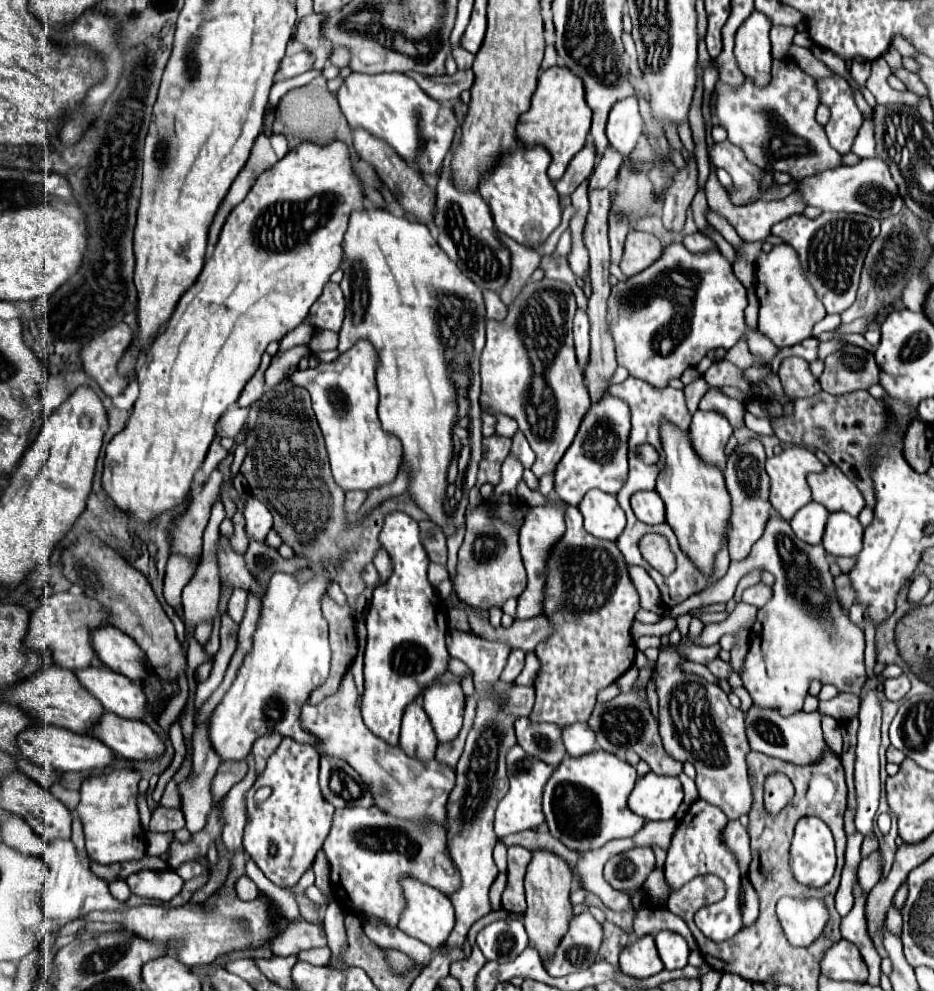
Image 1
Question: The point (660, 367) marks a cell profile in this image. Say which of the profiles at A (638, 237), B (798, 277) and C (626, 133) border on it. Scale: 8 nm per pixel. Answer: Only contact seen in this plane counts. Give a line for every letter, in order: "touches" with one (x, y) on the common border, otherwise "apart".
A: touches (647, 266)
B: touches (768, 338)
C: apart

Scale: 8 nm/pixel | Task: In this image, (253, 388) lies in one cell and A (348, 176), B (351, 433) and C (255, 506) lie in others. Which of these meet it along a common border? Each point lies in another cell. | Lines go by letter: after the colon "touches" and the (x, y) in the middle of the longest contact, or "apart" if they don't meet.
A: touches (251, 378)
B: apart
C: apart

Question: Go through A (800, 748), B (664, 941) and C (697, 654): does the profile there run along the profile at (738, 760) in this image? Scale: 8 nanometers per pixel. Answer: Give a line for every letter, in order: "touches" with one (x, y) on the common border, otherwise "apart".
A: touches (746, 732)
B: apart
C: touches (682, 651)

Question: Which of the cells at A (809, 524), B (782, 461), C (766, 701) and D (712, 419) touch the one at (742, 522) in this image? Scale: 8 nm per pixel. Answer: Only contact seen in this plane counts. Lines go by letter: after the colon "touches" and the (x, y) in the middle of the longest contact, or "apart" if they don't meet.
A: apart
B: touches (769, 486)
C: touches (755, 542)
D: touches (725, 463)

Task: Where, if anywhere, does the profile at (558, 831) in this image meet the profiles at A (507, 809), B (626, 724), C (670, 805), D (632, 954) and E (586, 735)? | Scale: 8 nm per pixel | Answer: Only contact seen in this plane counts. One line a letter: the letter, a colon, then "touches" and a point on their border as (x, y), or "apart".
A: touches (542, 797)
B: touches (611, 752)
C: touches (628, 805)
D: apart
E: touches (582, 755)

